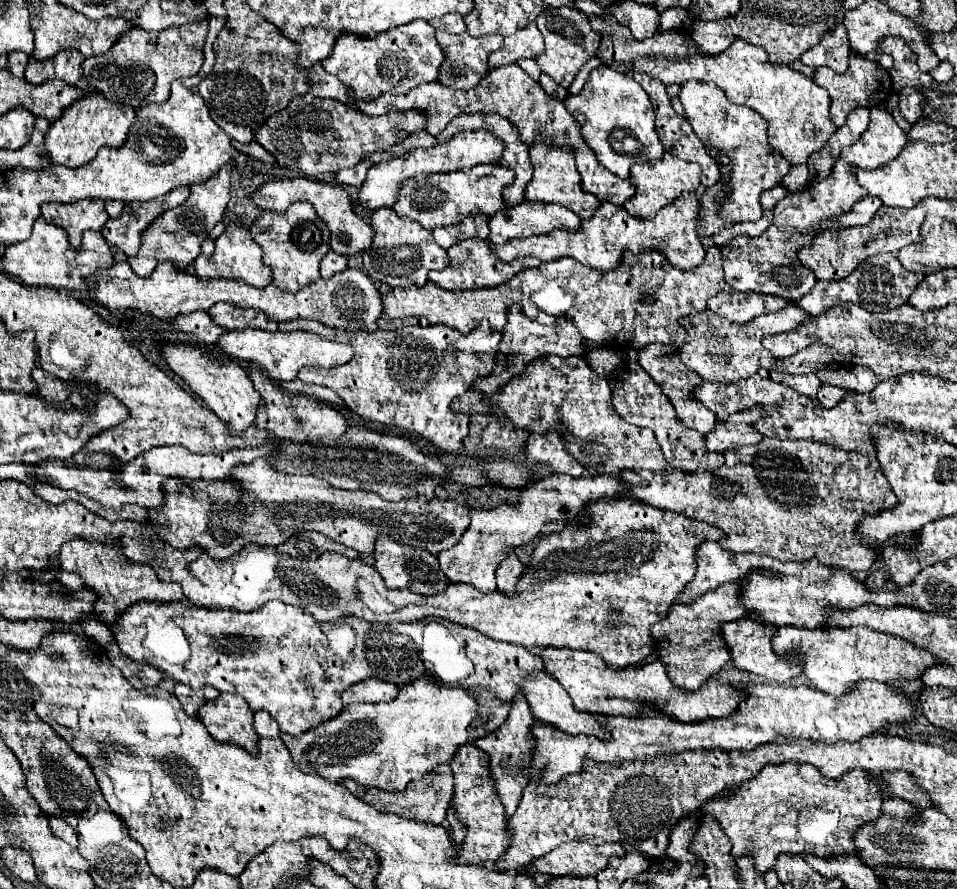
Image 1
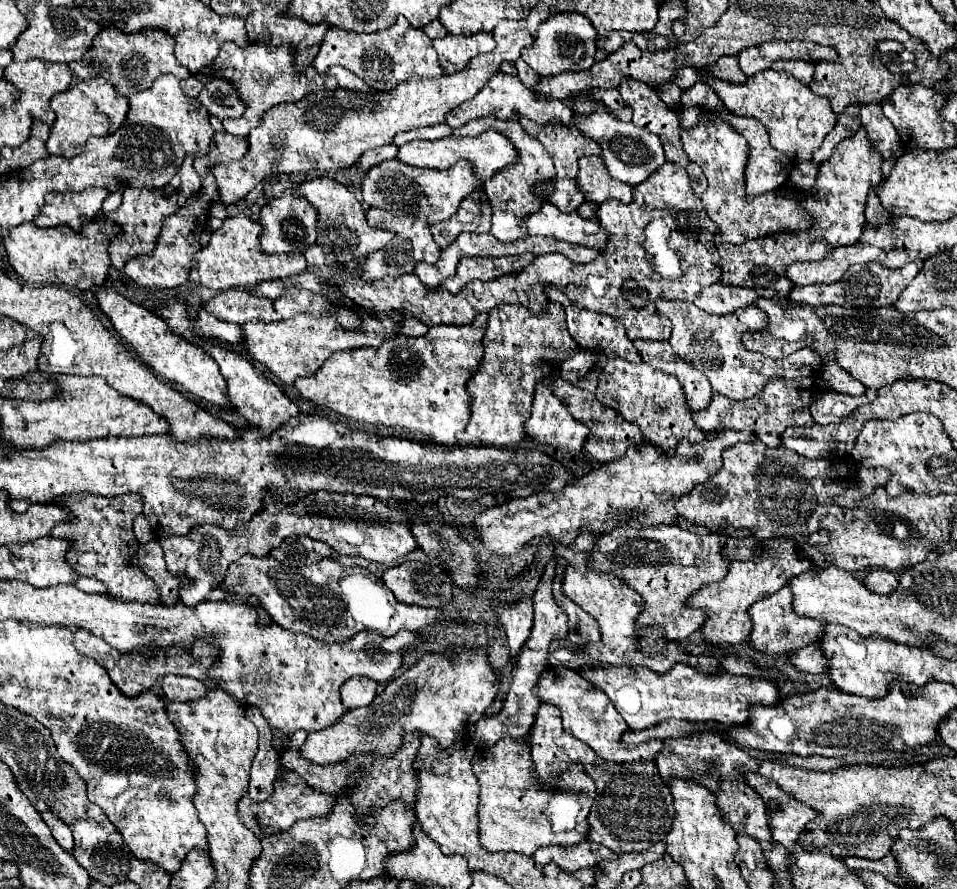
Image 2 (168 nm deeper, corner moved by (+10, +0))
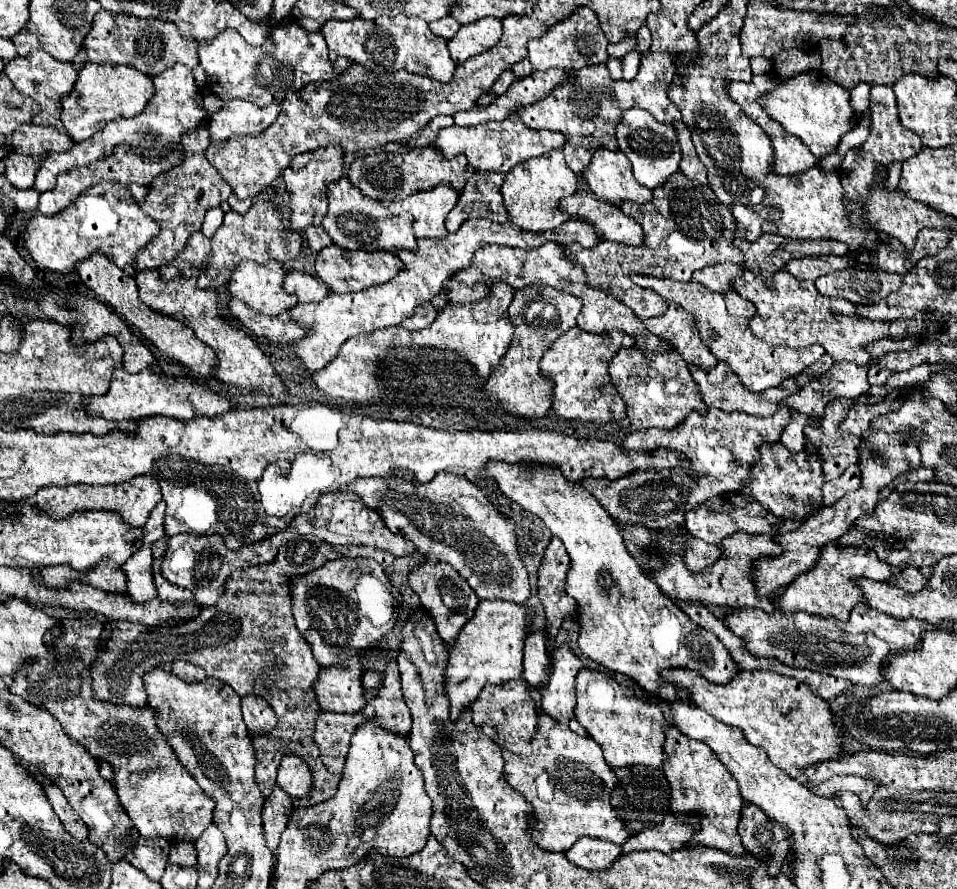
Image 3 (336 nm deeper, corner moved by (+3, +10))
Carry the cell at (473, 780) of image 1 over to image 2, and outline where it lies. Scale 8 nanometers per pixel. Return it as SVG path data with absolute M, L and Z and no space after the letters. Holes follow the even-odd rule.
M499 738L495 746L491 748L485 748L483 752L477 752L473 756L473 768L475 768L475 774L479 778L479 784L481 784L481 802L479 802L479 834L481 834L481 844L491 850L491 852L517 852L517 854L525 854L525 856L533 856L537 848L541 846L575 846L579 842L585 842L587 840L587 834L589 834L589 822L587 822L587 816L589 816L589 810L591 810L591 804L593 804L593 798L595 798L595 782L587 776L587 772L583 770L581 764L571 764L571 770L567 770L561 778L557 778L555 784L543 784L539 778L533 776L533 762L531 762L531 738Z

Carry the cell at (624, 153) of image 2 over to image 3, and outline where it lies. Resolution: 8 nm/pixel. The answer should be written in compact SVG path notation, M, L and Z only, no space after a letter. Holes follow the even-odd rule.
M630 108L630 110L626 110L626 114L622 114L622 122L618 122L616 138L618 138L618 148L630 160L634 178L640 184L644 184L648 188L656 188L656 186L664 184L666 178L678 170L680 146L678 146L672 124L658 122L656 118L652 118L650 114L646 114L640 108Z

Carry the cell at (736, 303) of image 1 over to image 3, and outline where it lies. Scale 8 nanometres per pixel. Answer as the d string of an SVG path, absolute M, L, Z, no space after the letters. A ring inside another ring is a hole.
M714 264L702 268L692 274L692 280L706 286L708 290L716 290L718 294L726 294L726 290L734 290L734 278L742 276L742 266L736 264Z

